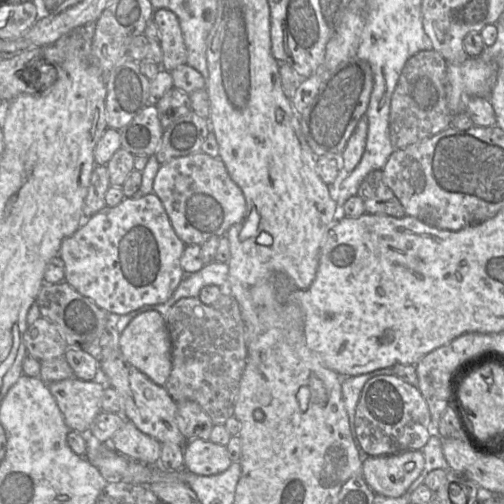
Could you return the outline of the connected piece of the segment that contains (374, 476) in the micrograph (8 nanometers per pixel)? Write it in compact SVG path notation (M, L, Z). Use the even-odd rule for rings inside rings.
M407 450L391 455L363 457L361 473L375 494L386 497L403 495L424 468L421 450Z

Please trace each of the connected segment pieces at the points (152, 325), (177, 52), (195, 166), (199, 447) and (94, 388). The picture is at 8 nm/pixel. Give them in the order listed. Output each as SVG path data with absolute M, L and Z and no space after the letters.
M146 311L135 317L120 334L119 349L124 359L163 386L172 368L172 343L164 317L157 311Z
M168 9L155 10L153 20L160 32L161 68L171 72L187 63L187 50L178 17Z
M202 151L162 164L154 179L153 193L161 200L175 233L186 245L202 245L211 237L226 236L229 228L242 221L247 211L244 194L231 179L222 160Z
M192 439L184 446L184 467L203 476L219 474L232 464L226 446L209 440Z
M73 376L47 386L69 430L87 434L94 418L101 412L99 402L106 386L104 380L100 377L83 381Z

